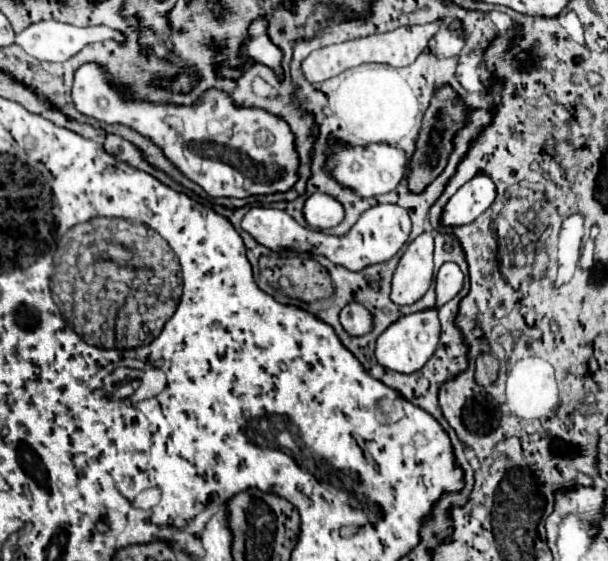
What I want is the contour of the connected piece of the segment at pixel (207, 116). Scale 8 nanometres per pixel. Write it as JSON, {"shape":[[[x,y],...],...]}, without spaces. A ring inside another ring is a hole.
{"shape":[[[84,63],[74,73],[72,103],[86,117],[108,125],[120,123],[148,137],[174,167],[210,197],[246,199],[252,195],[286,193],[298,181],[300,157],[288,123],[280,115],[258,107],[238,107],[226,91],[208,89],[192,105],[128,99],[126,91],[112,81],[102,65]]]}

